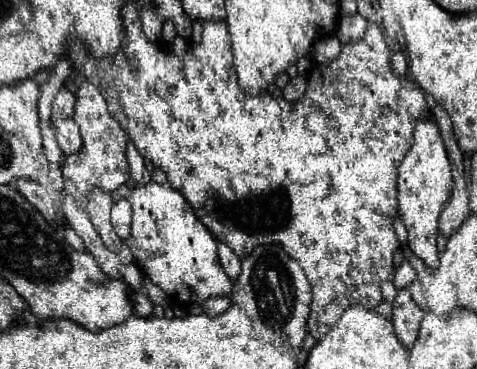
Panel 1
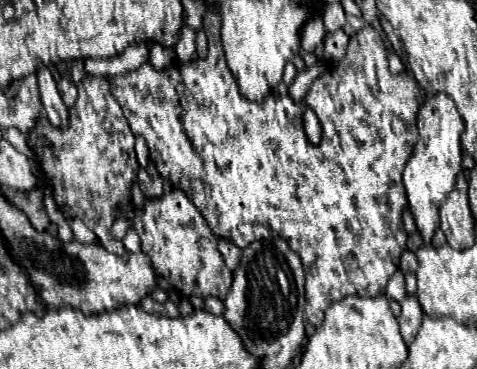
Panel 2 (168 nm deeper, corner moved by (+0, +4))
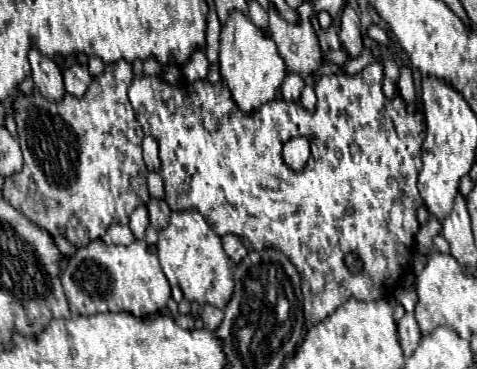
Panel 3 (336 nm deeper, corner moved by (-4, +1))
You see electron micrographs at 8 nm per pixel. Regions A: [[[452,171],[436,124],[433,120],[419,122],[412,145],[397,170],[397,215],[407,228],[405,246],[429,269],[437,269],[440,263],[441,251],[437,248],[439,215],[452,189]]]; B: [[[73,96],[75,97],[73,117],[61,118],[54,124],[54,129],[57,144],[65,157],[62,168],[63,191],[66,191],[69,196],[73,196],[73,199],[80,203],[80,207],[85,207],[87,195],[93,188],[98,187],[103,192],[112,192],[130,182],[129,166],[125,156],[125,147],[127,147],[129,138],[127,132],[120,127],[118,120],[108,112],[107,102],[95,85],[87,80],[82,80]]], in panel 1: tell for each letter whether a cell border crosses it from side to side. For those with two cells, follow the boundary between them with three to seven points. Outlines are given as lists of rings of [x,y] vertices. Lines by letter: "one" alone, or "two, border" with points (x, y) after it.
A: one
B: two, border (73, 117), (79, 129), (81, 148), (79, 151), (65, 157)

